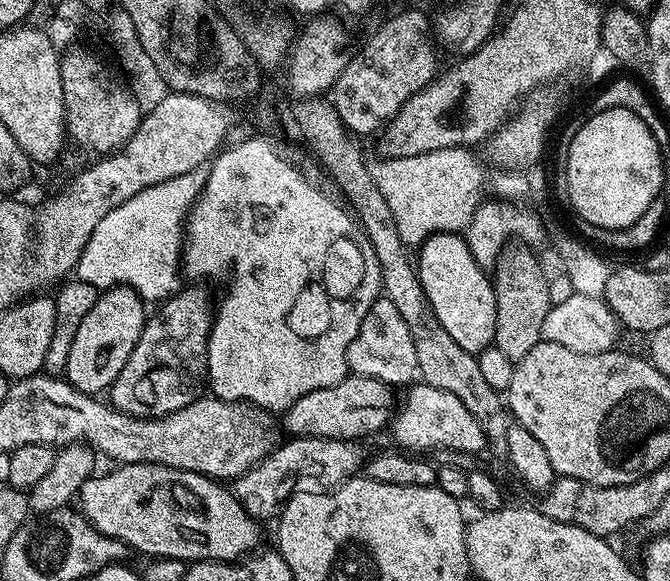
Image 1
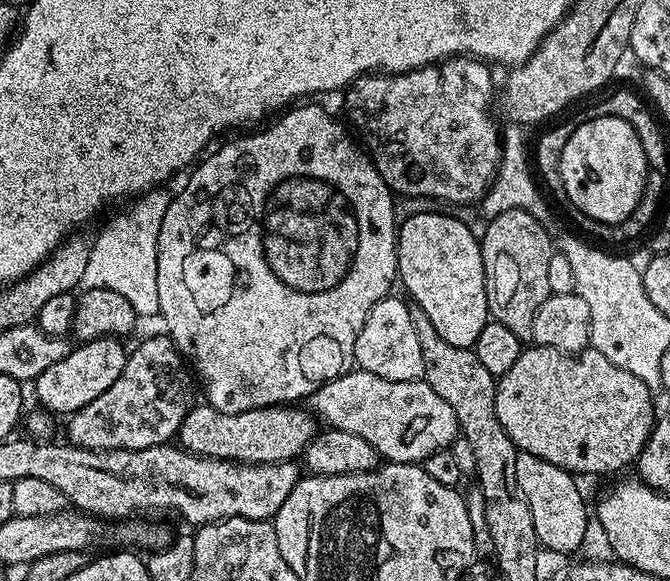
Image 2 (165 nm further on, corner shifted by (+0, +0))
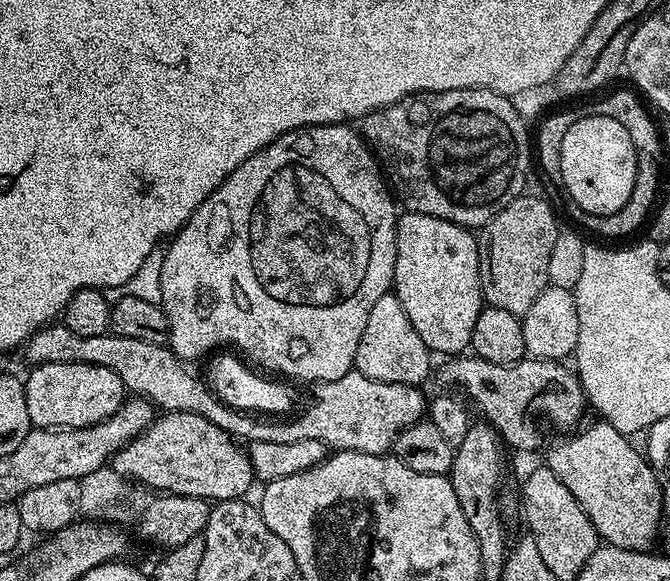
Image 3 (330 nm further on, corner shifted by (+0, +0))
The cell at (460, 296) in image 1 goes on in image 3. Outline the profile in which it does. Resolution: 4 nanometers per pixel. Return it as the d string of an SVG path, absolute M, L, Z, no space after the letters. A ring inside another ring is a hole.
M405 211L396 221L394 295L429 352L445 352L448 358L471 345L474 322L486 307L480 289L480 246L468 232L463 224L417 212Z

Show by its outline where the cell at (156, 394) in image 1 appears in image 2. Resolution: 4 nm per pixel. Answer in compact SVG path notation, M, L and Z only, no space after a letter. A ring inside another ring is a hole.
M167 334L159 335L146 337L136 349L128 352L128 361L122 374L118 374L118 382L114 382L106 394L94 398L94 402L86 402L86 406L67 417L67 443L86 450L142 450L167 444L179 433L186 414L194 407L194 376L185 357L173 346L170 337Z

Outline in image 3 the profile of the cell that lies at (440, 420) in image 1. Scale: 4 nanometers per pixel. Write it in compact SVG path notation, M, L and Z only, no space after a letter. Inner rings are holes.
M62 322L45 324L35 332L22 353L29 365L38 364L93 364L114 370L133 397L143 398L164 412L202 414L206 422L214 422L226 434L237 441L251 442L298 442L302 438L314 438L332 450L365 452L383 456L391 449L396 435L416 424L425 415L426 396L415 384L387 384L374 378L366 378L358 371L347 372L337 380L317 383L316 401L297 420L283 424L280 418L265 418L255 412L244 412L222 403L203 379L191 372L189 365L175 356L171 347L163 344L142 342L138 338L122 338L111 330L94 334L94 338L82 338L74 334Z

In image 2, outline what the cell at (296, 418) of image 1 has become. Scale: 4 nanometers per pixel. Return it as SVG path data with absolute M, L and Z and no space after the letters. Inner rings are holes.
M200 402L186 414L178 433L178 444L195 456L238 460L241 464L273 464L296 460L318 431L317 417L307 407L300 407L304 406L251 408L239 414L222 414L208 403Z

